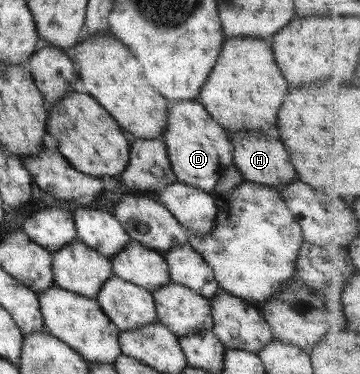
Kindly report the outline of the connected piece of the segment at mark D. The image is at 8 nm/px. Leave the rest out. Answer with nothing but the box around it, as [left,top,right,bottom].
[159,101,232,194]

